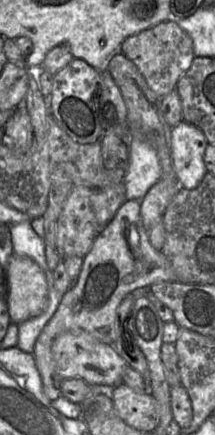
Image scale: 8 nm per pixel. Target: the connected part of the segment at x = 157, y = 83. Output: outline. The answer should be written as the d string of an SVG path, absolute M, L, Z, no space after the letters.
M173 18L126 38L120 46L120 52L135 64L158 98L176 88L178 80L190 68L195 58L191 37Z

